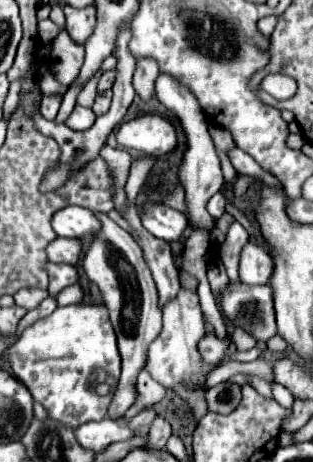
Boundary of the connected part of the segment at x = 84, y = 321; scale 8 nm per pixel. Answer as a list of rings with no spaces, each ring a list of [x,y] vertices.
[[[91,303],[57,307],[49,317],[35,321],[31,327],[27,327],[21,333],[21,337],[7,349],[7,359],[11,363],[15,377],[21,379],[31,391],[33,399],[47,409],[49,419],[63,423],[65,427],[75,431],[83,423],[103,421],[107,417],[109,403],[119,383],[121,357],[117,351],[117,339],[105,307],[91,305]]]

